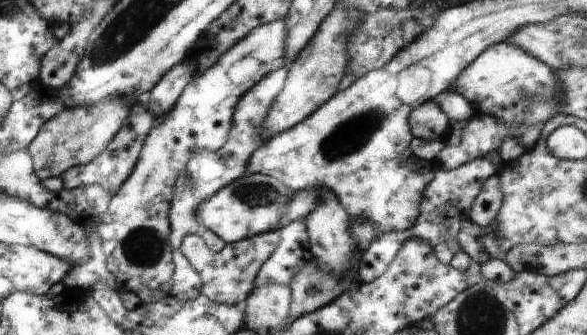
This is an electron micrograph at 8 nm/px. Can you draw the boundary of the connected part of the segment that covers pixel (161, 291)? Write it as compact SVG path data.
M286 16L254 28L210 69L194 76L174 107L166 113L167 118L156 124L146 137L132 175L125 181L126 185L121 185L122 189L116 189L118 193L114 193L110 213L96 225L108 271L118 281L120 291L138 295L142 303L160 301L170 295L175 268L169 242L169 209L175 192L174 181L198 150L218 152L226 145L241 97L270 72L285 67L288 33Z

